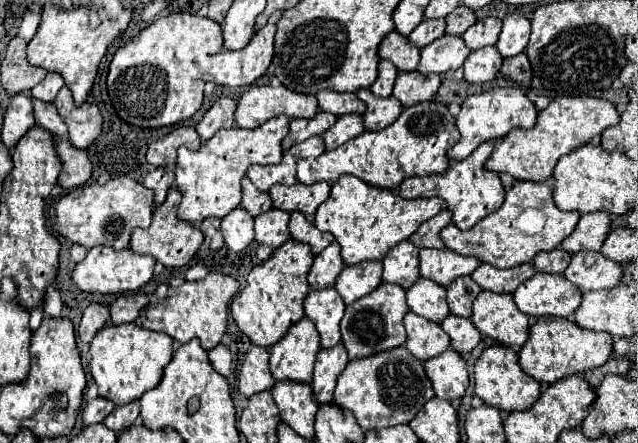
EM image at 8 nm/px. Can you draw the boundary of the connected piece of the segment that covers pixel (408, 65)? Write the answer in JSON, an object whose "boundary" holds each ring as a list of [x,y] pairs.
{"boundary":[[[391,31],[379,45],[379,57],[395,63],[399,71],[415,71],[419,65],[419,47],[409,43],[401,33]]]}

